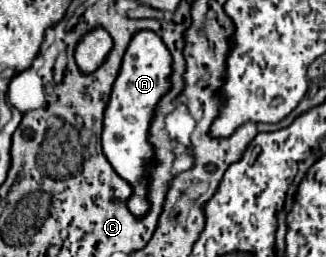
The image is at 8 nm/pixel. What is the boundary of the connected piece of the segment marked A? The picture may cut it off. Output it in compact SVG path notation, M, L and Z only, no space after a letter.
M137 32L125 52L121 72L113 84L111 100L105 110L103 120L103 152L111 162L113 170L131 186L133 194L127 200L127 210L135 218L143 218L149 214L149 184L151 172L149 164L155 164L155 148L149 142L149 126L155 116L157 102L171 90L171 52L163 44L163 40L153 32Z

